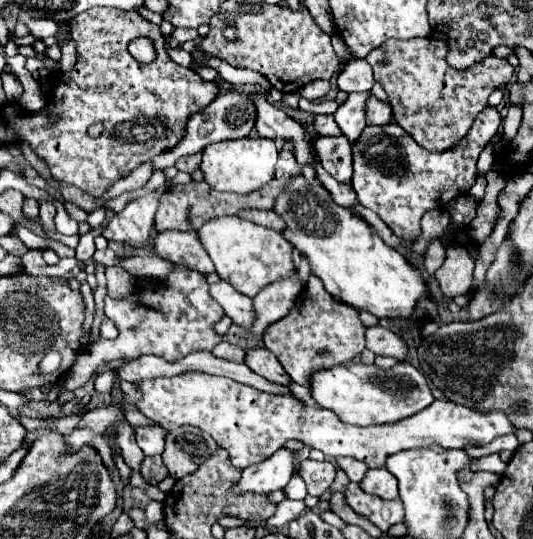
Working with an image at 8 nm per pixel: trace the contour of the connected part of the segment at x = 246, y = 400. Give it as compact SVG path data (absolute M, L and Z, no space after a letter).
M199 371L181 373L175 377L157 377L137 381L135 387L141 391L137 403L139 411L151 421L159 423L163 429L171 431L183 425L197 427L209 433L219 447L229 453L231 463L237 469L261 463L285 441L295 439L311 449L323 451L327 457L353 457L363 461L367 467L383 467L385 459L395 451L411 447L431 447L441 445L445 449L463 449L465 445L487 445L499 435L513 433L509 419L501 411L483 415L479 411L455 405L451 401L433 401L429 407L389 425L369 425L357 427L343 423L333 411L315 409L299 403L291 395L269 395L229 377L215 377Z

